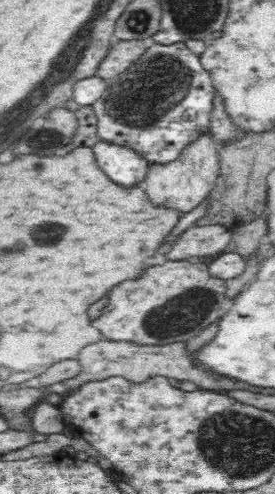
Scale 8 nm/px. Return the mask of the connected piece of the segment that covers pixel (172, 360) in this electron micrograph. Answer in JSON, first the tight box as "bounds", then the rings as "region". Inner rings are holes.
{"bounds":[48,340,242,395],"region":[[[102,340],[96,344],[88,344],[80,354],[80,364],[82,364],[82,372],[78,373],[75,378],[61,381],[53,384],[48,388],[48,394],[62,395],[66,392],[78,389],[81,384],[87,381],[104,380],[110,376],[122,376],[128,378],[131,382],[142,383],[142,380],[162,374],[166,378],[178,378],[178,381],[194,382],[200,386],[200,389],[216,390],[216,392],[226,392],[229,390],[242,389],[242,384],[238,384],[232,380],[218,380],[216,376],[210,376],[210,372],[202,372],[200,368],[192,366],[192,360],[186,358],[189,350],[184,348],[186,344],[166,344],[166,346],[144,346],[142,344],[134,343],[134,341],[114,341]],[[182,354],[182,356],[180,356]]]}

